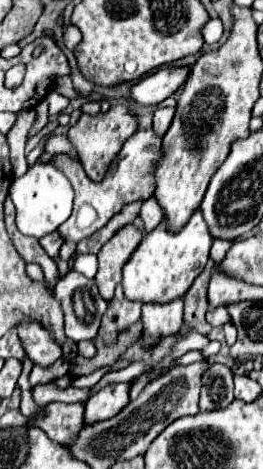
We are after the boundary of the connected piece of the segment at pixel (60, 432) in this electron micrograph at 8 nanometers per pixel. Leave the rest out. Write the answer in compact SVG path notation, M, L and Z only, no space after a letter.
M26 357L24 359L24 369L18 379L18 387L22 391L22 403L20 403L20 413L30 421L30 427L42 429L52 441L58 443L70 443L80 427L84 425L85 403L62 403L51 402L40 407L32 399L32 387L28 383L28 375L32 371L32 363Z

